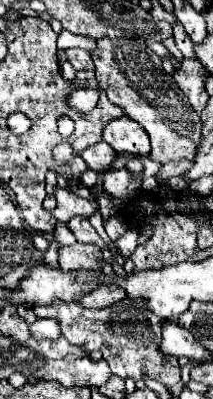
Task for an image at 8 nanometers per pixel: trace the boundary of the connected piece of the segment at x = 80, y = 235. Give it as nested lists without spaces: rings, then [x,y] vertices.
[[[74,215],[66,225],[68,225],[68,229],[74,233],[74,237],[80,243],[94,243],[94,245],[98,245],[98,247],[104,249],[104,241],[96,233],[96,229],[90,225],[90,221],[88,221],[86,215]]]

